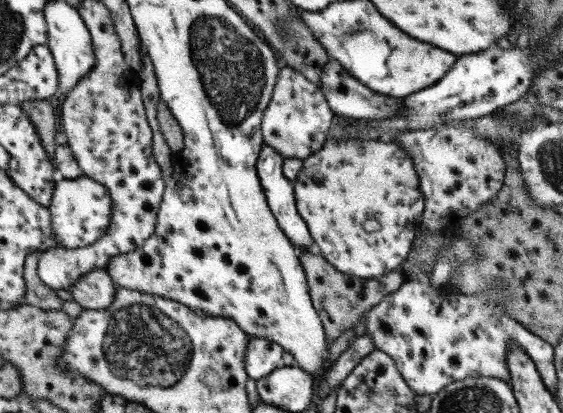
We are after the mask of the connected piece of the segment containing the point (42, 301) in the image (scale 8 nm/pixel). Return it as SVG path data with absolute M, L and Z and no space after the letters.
M28 252L23 262L24 295L19 305L31 305L40 309L61 311L63 301L56 296L57 289L46 286L36 275L38 252Z

